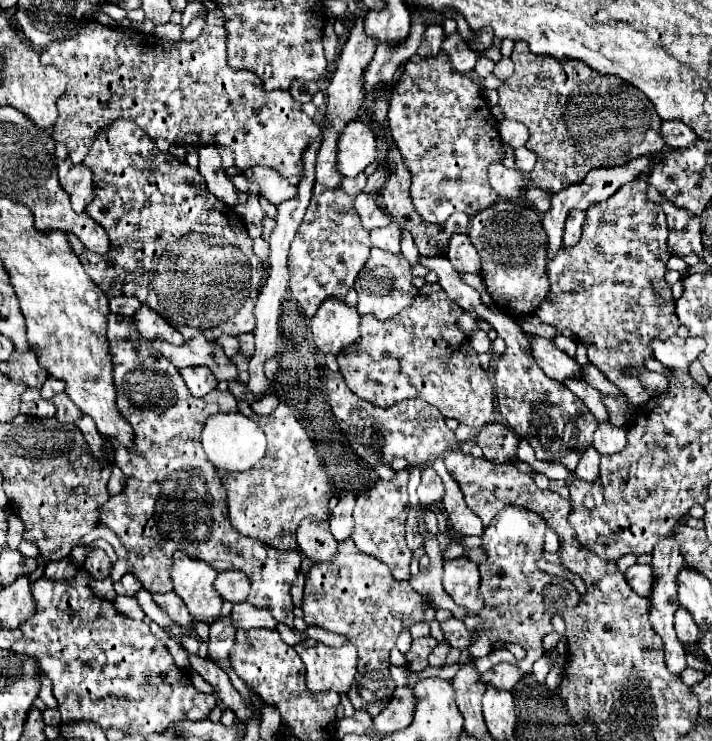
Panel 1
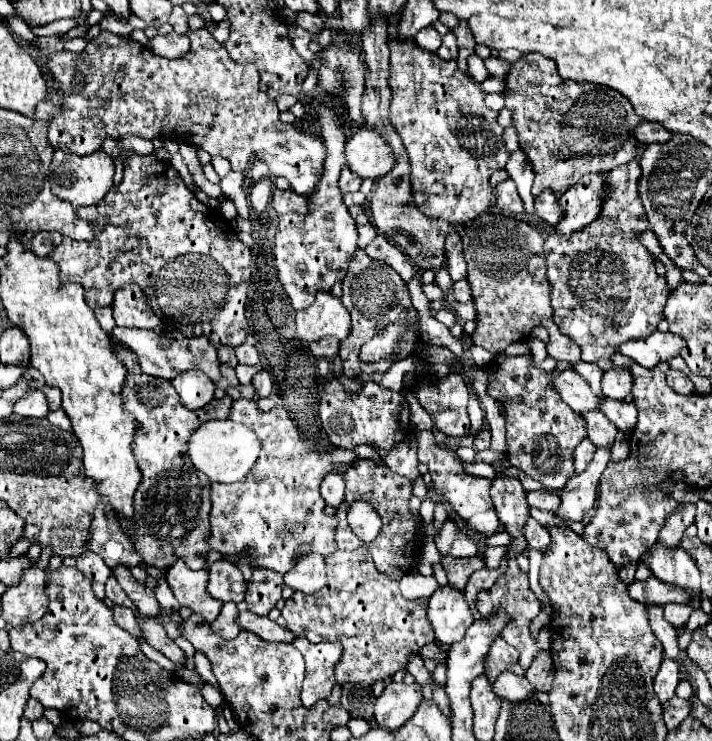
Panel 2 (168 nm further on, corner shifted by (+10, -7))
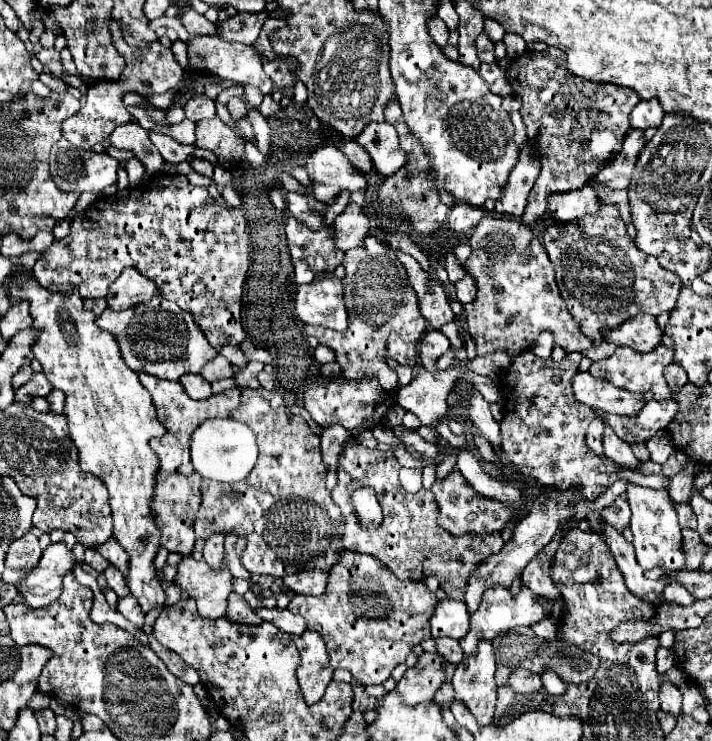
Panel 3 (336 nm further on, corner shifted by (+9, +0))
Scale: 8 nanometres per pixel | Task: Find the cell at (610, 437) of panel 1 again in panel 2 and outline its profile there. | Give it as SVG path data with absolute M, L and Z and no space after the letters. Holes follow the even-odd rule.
M602 447L596 449L594 459L586 467L586 471L574 475L566 483L566 487L556 493L560 497L560 507L556 509L556 517L560 517L566 527L574 521L582 521L584 515L592 509L596 499L596 485L608 461L610 461L610 451L602 451Z

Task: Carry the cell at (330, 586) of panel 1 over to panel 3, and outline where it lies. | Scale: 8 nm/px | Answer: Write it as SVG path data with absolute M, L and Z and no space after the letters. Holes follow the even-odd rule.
M343 550L339 562L329 572L327 590L321 596L293 596L289 602L289 612L305 618L307 628L321 632L329 646L329 658L333 668L345 668L361 684L383 684L397 664L403 664L407 654L413 652L423 640L431 638L429 618L437 596L427 588L425 580L399 580L391 570L387 570L375 556Z

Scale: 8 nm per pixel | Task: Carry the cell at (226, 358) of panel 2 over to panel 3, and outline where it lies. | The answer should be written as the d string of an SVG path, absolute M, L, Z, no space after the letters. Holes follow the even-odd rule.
M227 344L227 346L223 346L223 348L219 350L219 354L223 354L223 356L225 356L231 364L235 364L235 366L245 366L245 364L247 364L247 360L245 360L245 356L243 356L243 352L241 352L239 346Z

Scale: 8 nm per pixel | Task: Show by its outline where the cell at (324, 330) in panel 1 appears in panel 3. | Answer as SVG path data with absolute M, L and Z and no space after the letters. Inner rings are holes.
M319 274L311 284L299 286L295 292L295 310L303 324L317 324L339 332L349 324L343 286L333 274Z

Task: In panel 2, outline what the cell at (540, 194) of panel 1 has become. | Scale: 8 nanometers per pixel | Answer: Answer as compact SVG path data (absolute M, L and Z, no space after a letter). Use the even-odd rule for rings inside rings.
M542 191L536 197L536 215L550 225L558 225L558 221L564 217L564 211L552 191Z

